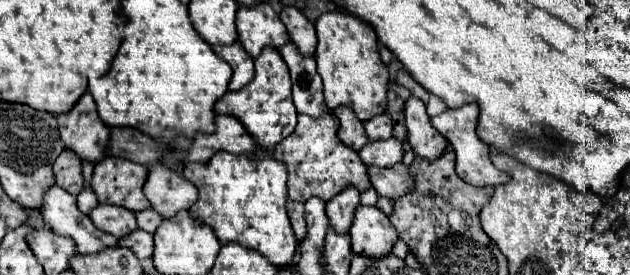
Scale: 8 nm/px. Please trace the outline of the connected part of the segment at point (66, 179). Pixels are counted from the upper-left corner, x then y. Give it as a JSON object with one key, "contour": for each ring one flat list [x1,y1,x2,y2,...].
{"contour":[[64,150,56,162,52,164,52,172,56,178,56,184,62,186,70,194,78,194,84,188,82,182,82,162,76,158,72,150]]}

